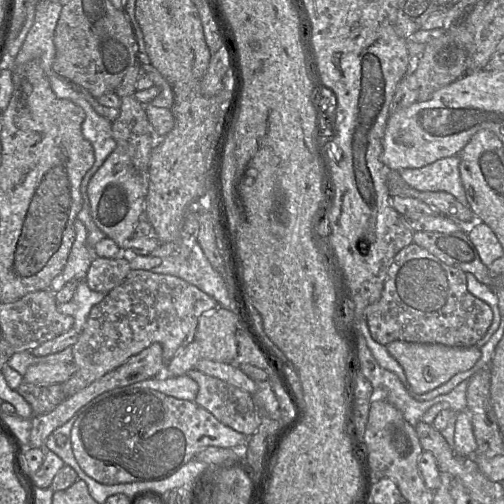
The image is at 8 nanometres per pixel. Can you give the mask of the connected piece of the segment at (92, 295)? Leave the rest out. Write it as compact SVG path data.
M80 280L72 299L66 303L57 303L56 309L61 314L72 316L73 328L81 333L92 307L101 302L107 294L90 289L86 280Z

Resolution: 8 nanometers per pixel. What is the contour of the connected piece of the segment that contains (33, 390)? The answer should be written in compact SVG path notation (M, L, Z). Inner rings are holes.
M22 381L16 391L30 404L34 415L50 413L67 398L62 384L38 385Z

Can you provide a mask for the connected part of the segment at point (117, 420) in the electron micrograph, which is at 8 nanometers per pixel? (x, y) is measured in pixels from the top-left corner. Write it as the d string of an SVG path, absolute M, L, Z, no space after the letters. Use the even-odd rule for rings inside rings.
M144 382L104 392L83 406L77 415L78 418L71 430L74 456L88 476L107 485L129 482L157 484L177 472L206 447L245 446L249 438L220 422L195 401L181 400L165 395L144 386Z

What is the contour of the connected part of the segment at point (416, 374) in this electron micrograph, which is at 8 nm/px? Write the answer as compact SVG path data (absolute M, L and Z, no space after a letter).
M395 340L386 345L389 354L397 360L406 374L413 391L417 394L429 392L460 372L471 369L481 357L480 348L450 347L443 344L415 343Z

